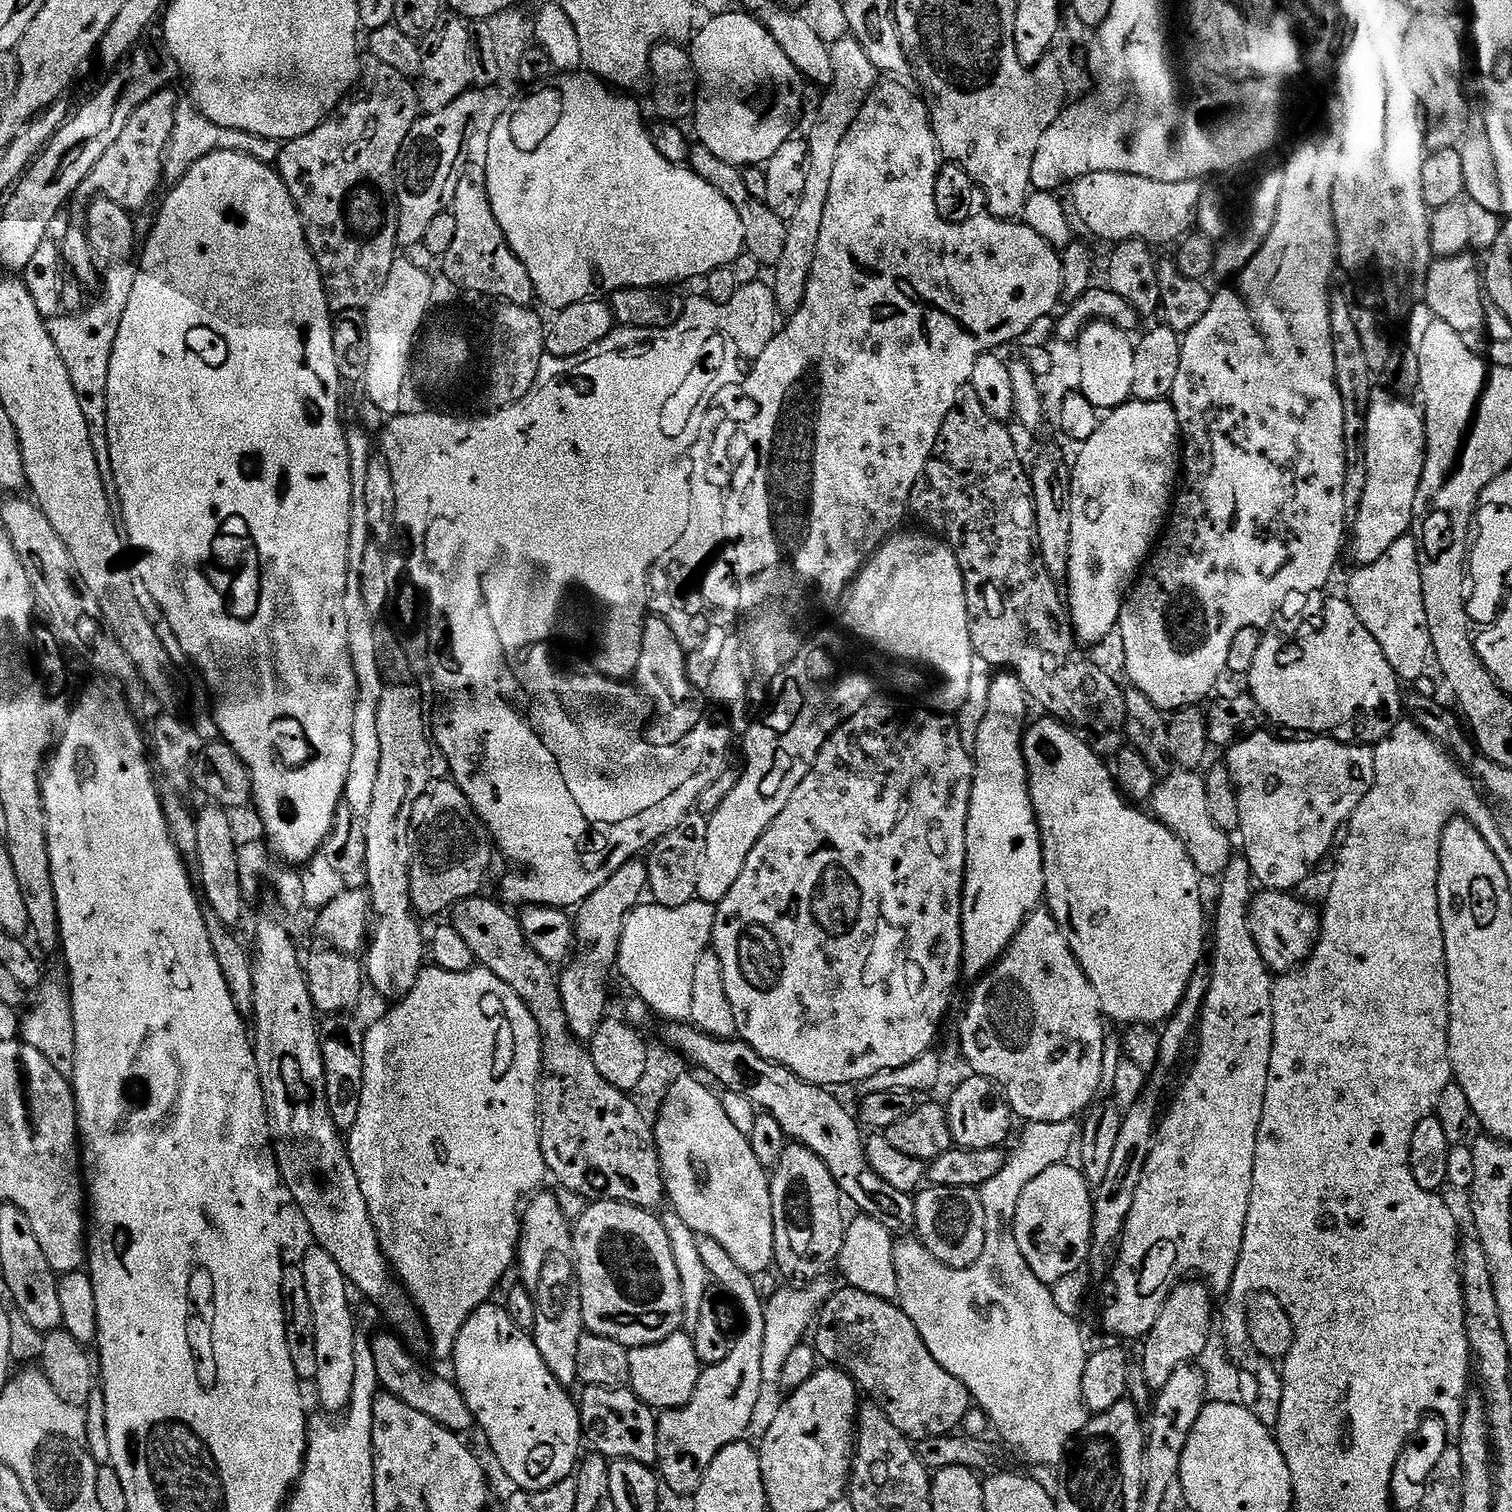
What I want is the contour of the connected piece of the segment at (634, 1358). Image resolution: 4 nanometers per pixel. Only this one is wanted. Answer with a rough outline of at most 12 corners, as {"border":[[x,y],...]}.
{"border":[[681,1330],[629,1351],[630,1391],[654,1410],[694,1398],[702,1365]]}

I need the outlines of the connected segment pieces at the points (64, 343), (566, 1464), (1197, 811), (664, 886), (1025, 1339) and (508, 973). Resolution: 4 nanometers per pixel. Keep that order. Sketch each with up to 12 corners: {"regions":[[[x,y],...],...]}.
{"regions":[[[113,264],[100,297],[47,321],[85,414],[103,417],[110,354],[136,268]],[[507,1307],[470,1314],[450,1363],[500,1468],[569,1479],[580,1410]],[[1173,769],[1150,808],[1182,842],[1201,877],[1234,855],[1210,817],[1203,775]],[[693,810],[646,856],[648,892],[696,899],[708,816]],[[1076,1120],[1029,1123],[978,1190],[986,1246],[932,1276],[895,1241],[900,1309],[1010,1447],[1060,1466],[1090,1349],[1014,1237]],[[450,909],[538,1022],[540,1149],[565,1192],[656,1210],[656,1133],[574,1038],[519,915]]]}

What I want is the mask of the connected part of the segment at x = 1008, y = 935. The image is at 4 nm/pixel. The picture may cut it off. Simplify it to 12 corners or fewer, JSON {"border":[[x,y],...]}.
{"border":[[993,675],[966,818],[962,972],[1041,907],[1019,678]]}

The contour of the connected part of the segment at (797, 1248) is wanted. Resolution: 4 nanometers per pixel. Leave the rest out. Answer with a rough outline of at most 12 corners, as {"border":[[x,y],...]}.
{"border":[[802,1144],[771,1169],[775,1267],[816,1282],[846,1215],[834,1174]]}

